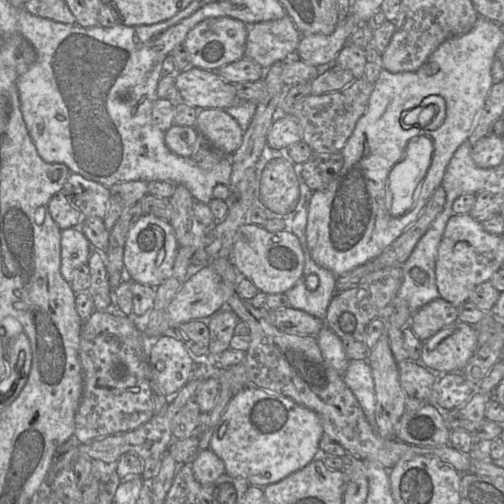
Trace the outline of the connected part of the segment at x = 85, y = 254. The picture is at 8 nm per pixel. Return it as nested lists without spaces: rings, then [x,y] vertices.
[[[79,227],[61,230],[61,267],[63,278],[70,284],[73,271],[77,267],[88,264],[92,247]]]

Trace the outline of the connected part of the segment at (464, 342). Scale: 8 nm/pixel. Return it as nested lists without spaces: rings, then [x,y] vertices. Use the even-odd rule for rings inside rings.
[[[456,321],[422,342],[422,361],[430,371],[442,375],[462,372],[478,349],[474,326]]]

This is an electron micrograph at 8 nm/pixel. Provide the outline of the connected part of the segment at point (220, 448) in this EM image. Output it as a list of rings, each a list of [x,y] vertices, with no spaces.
[[[254,385],[237,393],[217,425],[210,429],[209,449],[225,465],[225,473],[246,479],[250,485],[266,487],[295,473],[319,452],[323,427],[319,415],[276,392]]]

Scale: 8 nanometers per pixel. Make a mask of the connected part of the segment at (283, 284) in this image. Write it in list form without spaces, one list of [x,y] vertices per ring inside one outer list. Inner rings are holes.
[[[246,224],[237,230],[230,260],[240,276],[248,278],[260,292],[285,293],[301,278],[304,269],[304,253],[298,238],[288,231],[269,232],[262,226]]]

